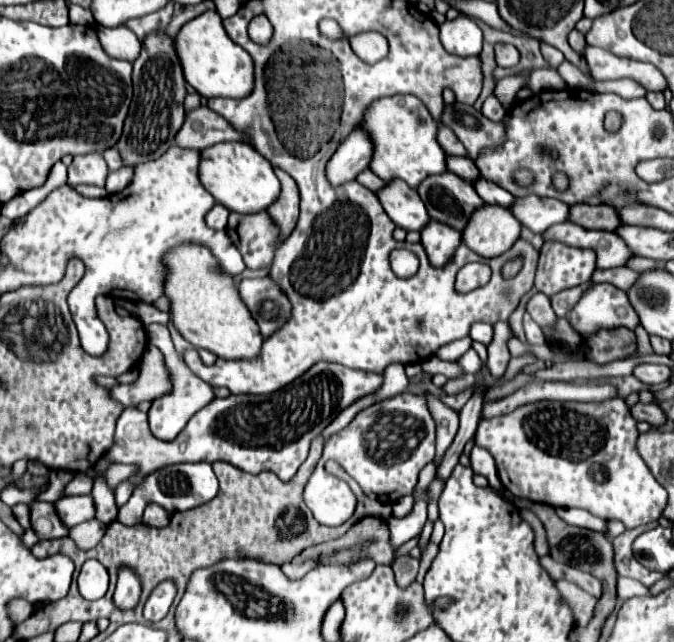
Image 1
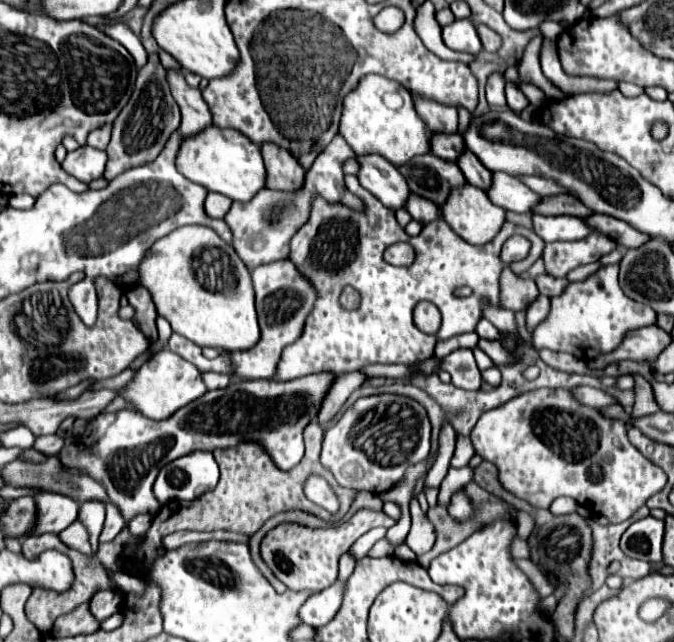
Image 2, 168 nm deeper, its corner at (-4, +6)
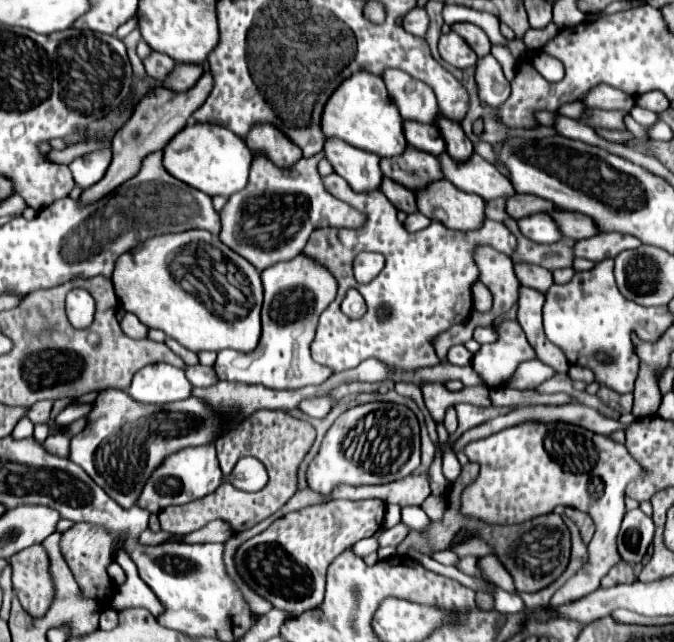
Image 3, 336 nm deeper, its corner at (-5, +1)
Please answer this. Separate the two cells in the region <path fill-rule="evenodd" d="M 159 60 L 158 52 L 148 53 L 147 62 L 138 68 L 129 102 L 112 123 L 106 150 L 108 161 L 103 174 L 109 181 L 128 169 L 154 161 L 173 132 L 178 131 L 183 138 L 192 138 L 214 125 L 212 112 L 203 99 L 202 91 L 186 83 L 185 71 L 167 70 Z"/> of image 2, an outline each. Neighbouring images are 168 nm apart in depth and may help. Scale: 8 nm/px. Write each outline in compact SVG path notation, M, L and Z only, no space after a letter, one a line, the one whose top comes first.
M148 53L147 62L138 68L135 87L129 102L125 104L117 119L112 123L112 132L106 153L108 161L103 177L115 179L128 169L151 163L161 154L169 136L178 131L181 112L170 91L167 69L159 61L159 53Z
M168 70L170 91L181 112L178 129L183 138L192 138L214 125L213 115L203 99L202 91L186 83L185 71Z

